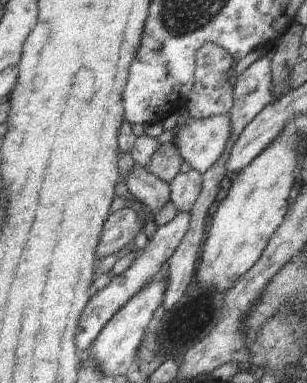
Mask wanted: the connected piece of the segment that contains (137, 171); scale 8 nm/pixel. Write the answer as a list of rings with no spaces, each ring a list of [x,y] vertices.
[[[140,163],[135,164],[126,182],[130,192],[155,214],[162,212],[171,201],[171,184],[159,179]]]

